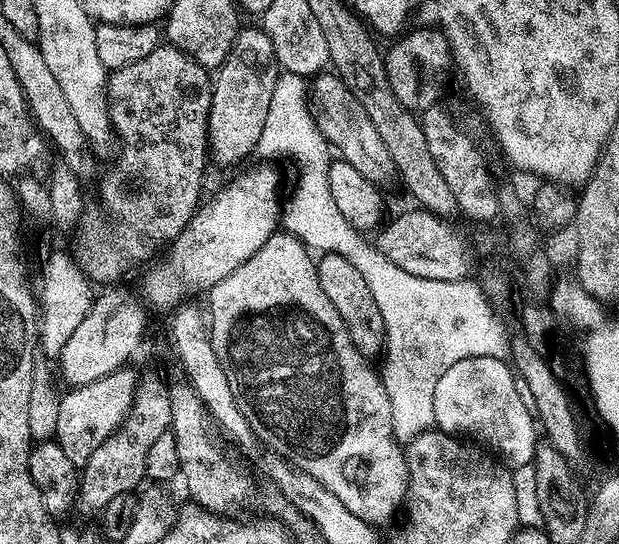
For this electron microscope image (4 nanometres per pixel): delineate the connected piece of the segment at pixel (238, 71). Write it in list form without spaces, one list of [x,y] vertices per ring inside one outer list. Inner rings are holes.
[[[244,26],[225,61],[214,72],[211,85],[211,107],[207,111],[205,135],[221,158],[239,159],[246,151],[256,150],[279,74],[281,68],[273,53],[273,41],[269,41],[258,26]]]

